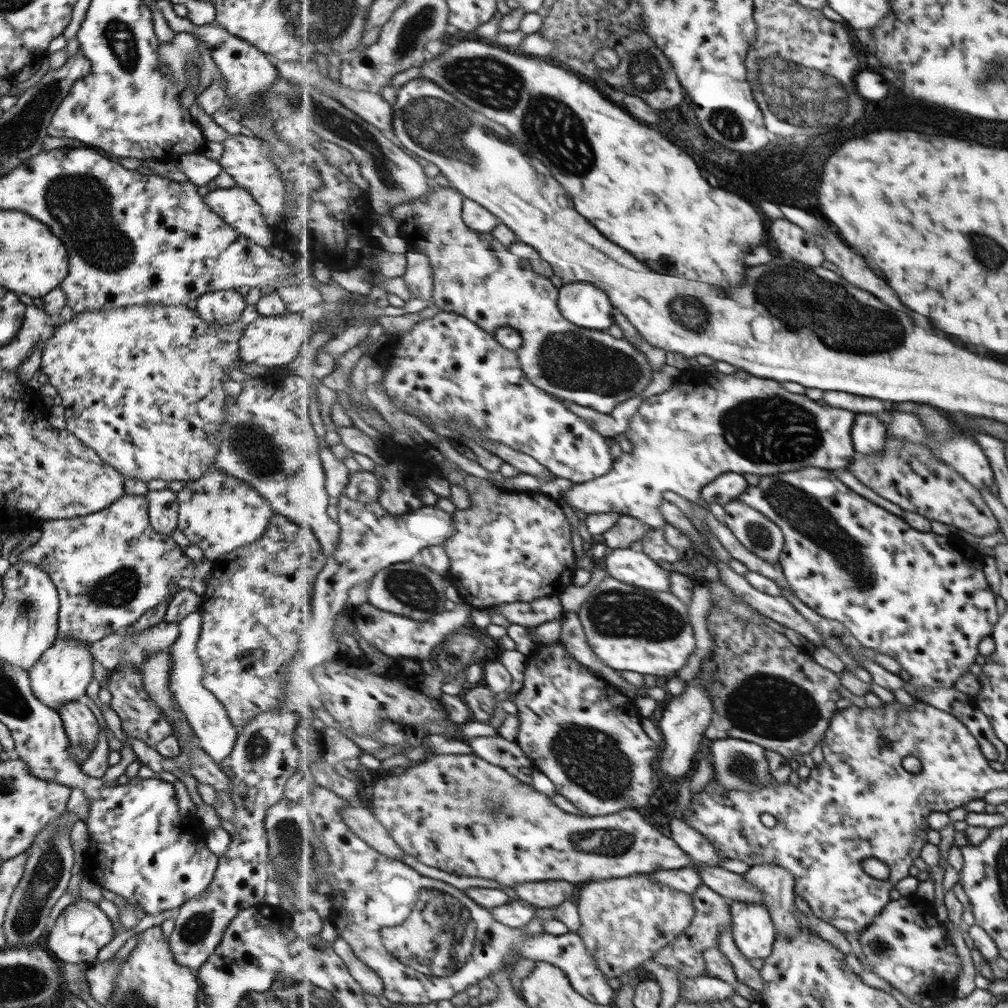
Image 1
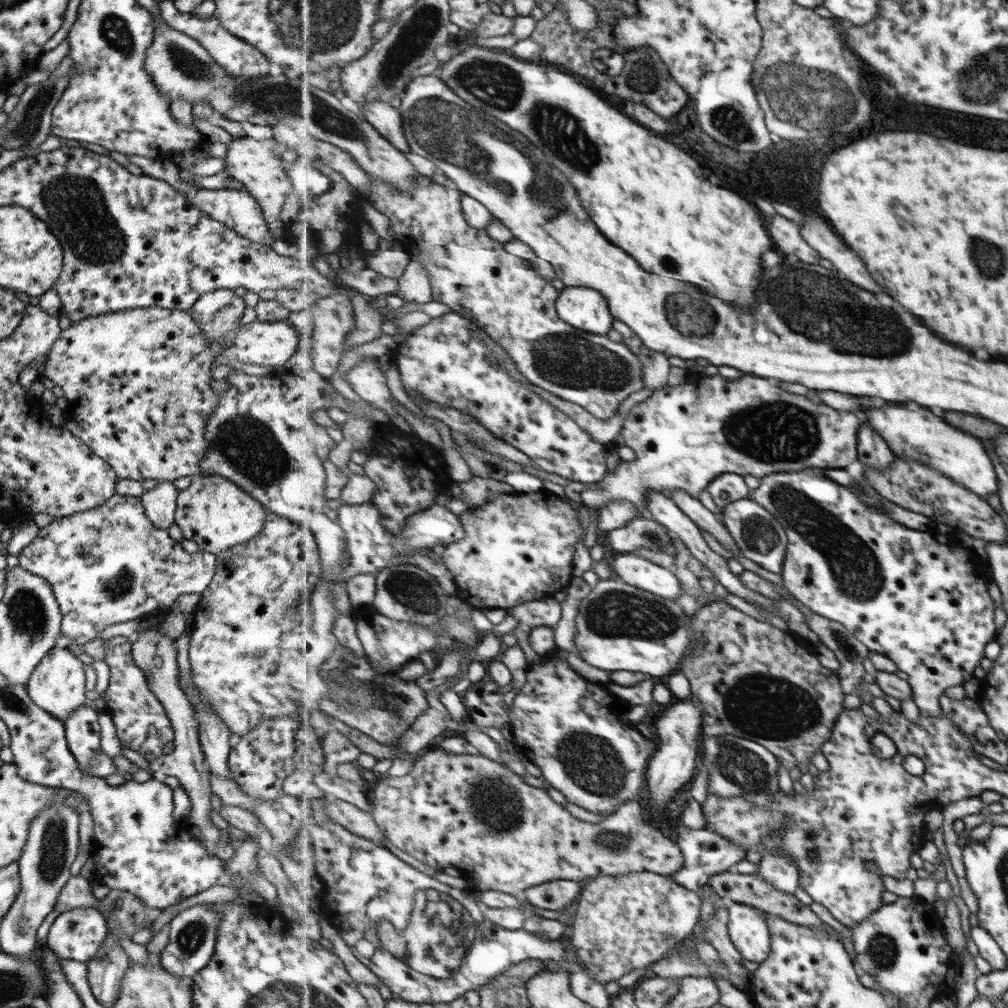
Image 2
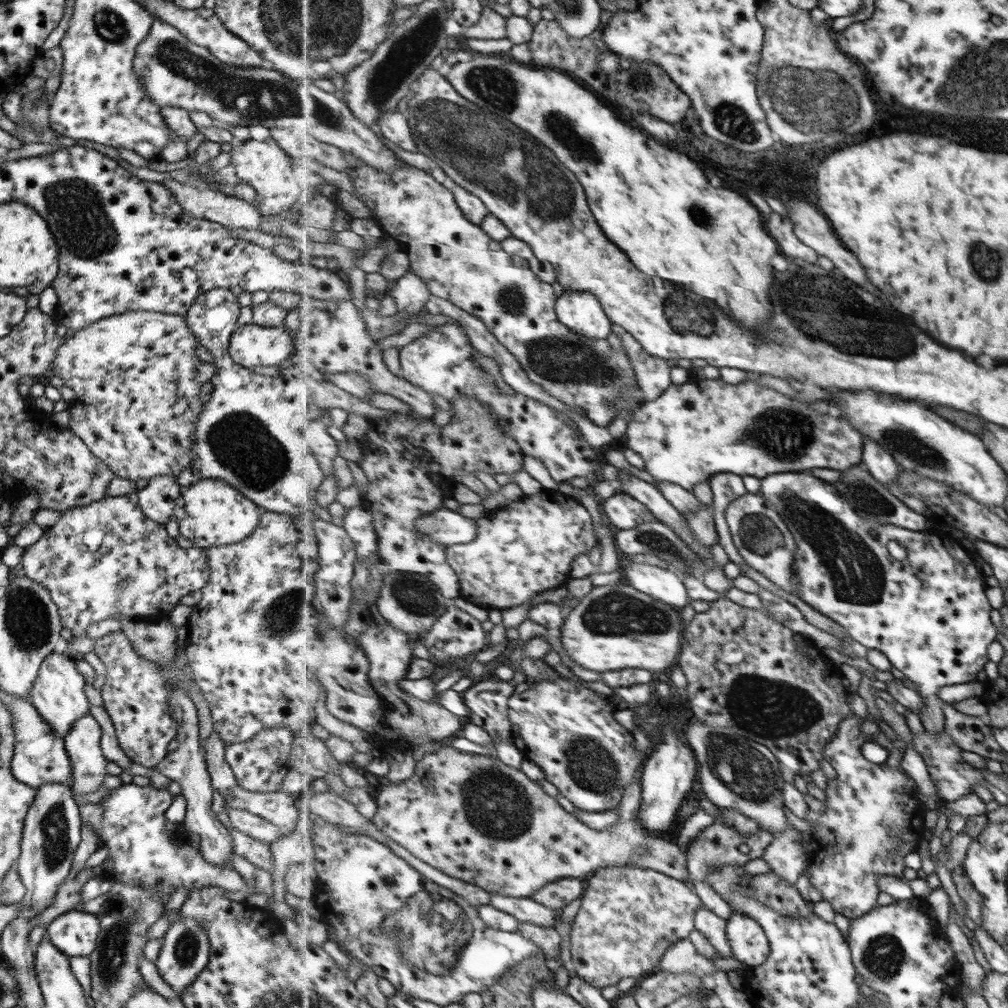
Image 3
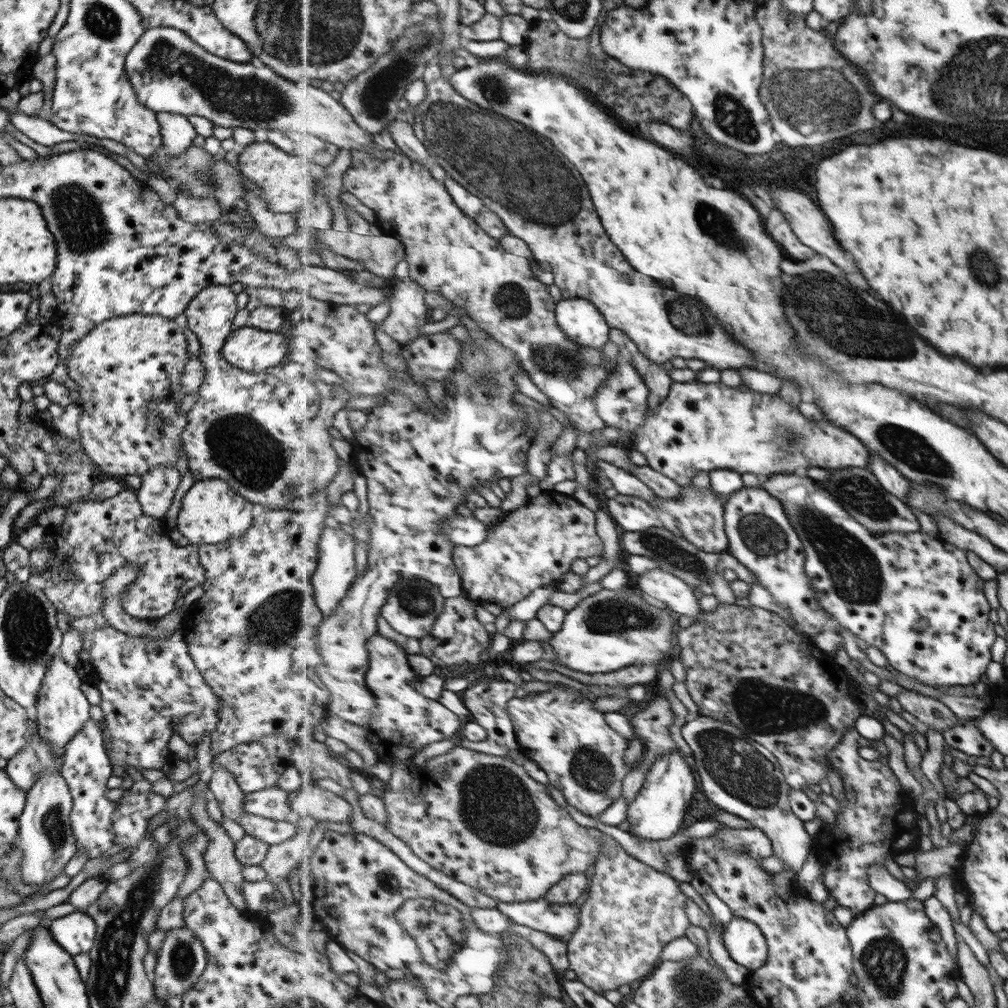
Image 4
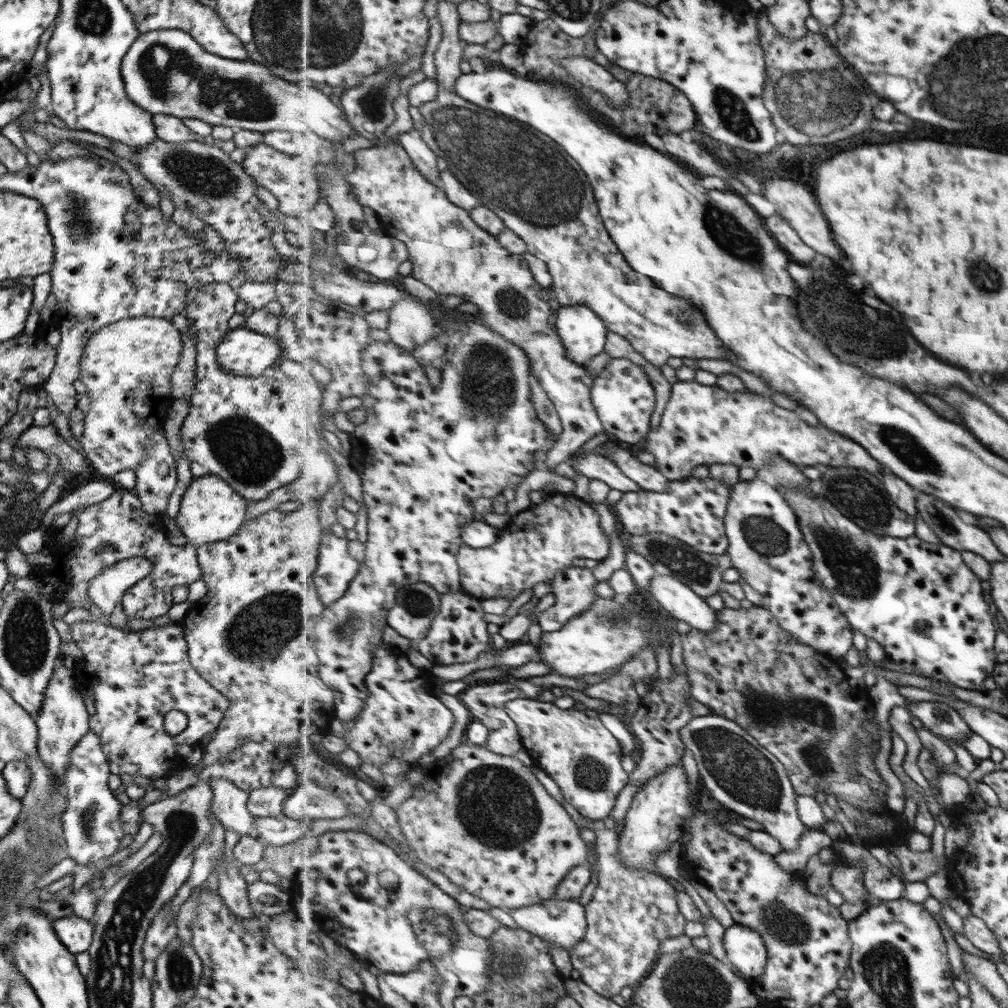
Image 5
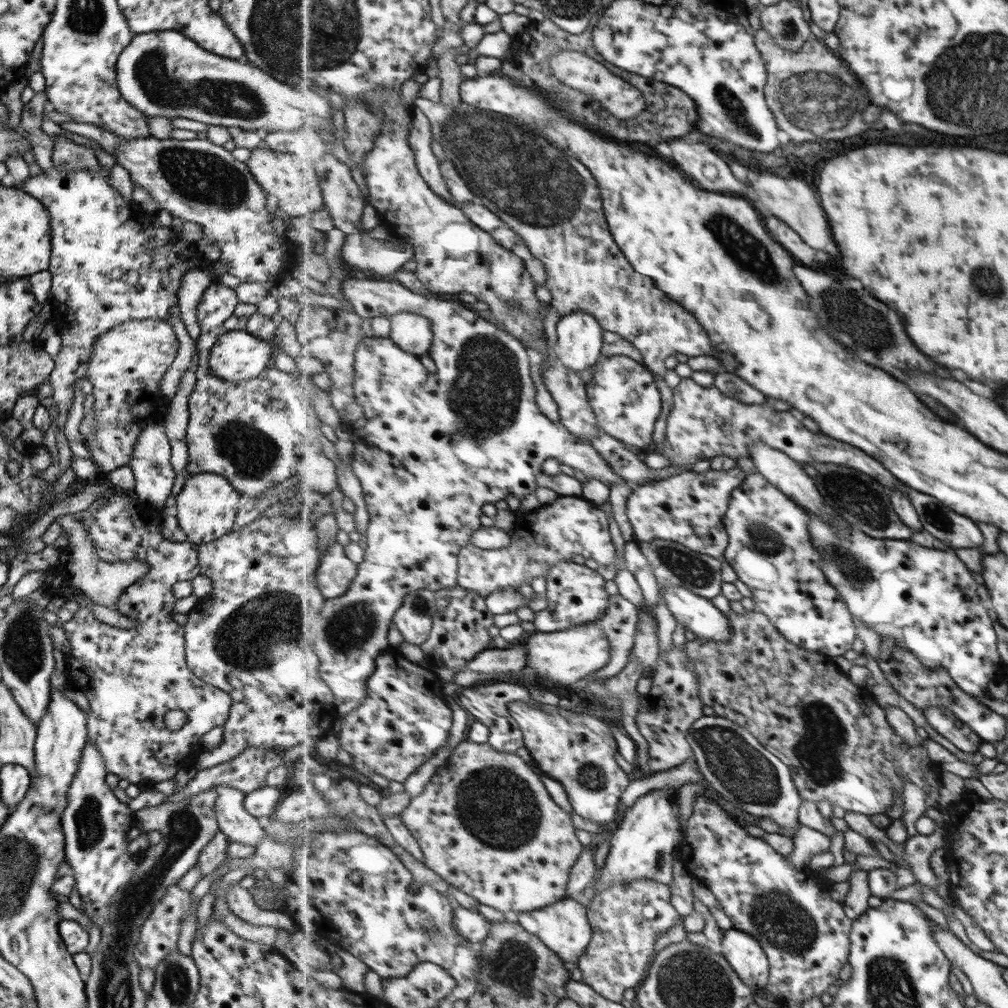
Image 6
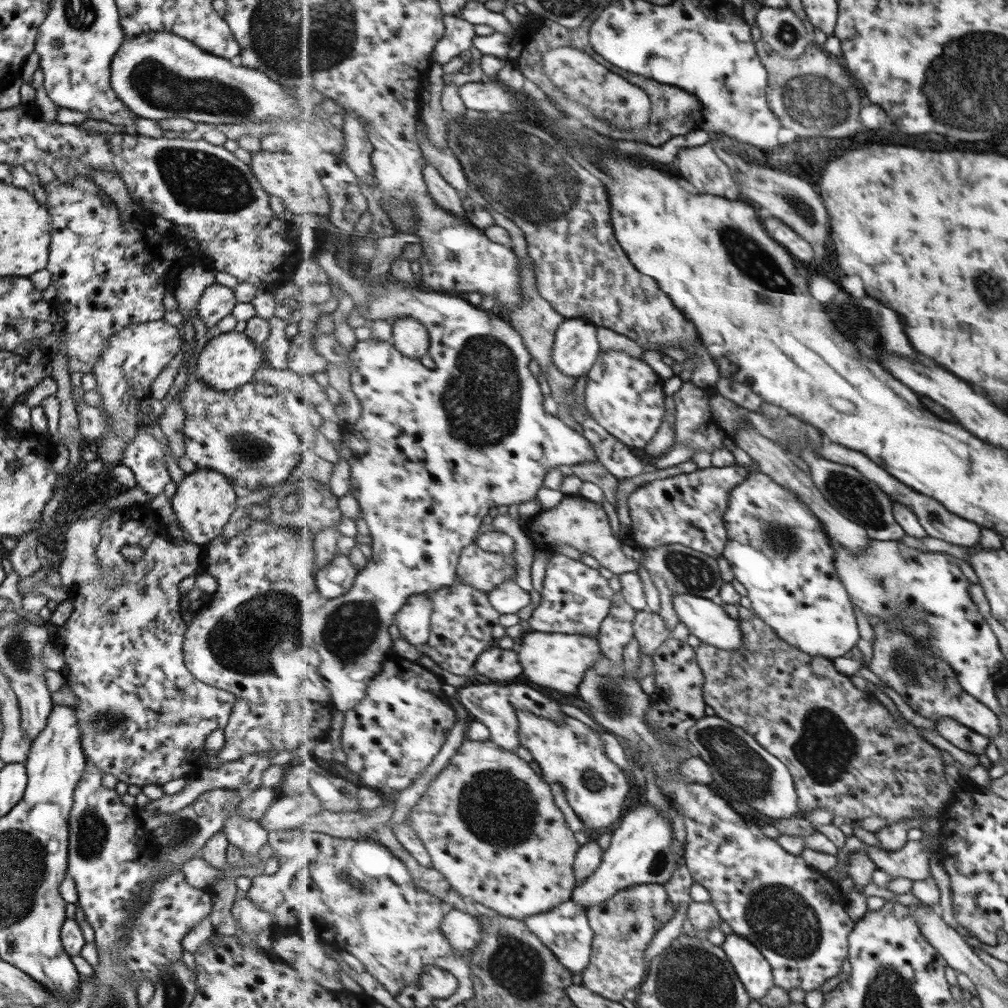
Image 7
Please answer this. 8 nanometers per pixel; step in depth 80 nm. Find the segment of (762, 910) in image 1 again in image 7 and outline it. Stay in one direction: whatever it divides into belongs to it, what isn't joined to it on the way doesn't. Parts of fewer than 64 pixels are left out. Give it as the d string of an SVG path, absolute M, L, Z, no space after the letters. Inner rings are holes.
M733 932L725 936L723 950L734 964L742 983L753 1000L761 1000L776 986L773 967L766 956L744 935Z

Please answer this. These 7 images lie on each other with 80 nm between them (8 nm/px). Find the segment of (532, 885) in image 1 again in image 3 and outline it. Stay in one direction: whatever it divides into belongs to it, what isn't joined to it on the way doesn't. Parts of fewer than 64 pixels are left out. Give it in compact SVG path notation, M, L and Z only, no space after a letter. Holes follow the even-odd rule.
M567 877L556 883L547 883L539 889L532 898L552 909L565 908L569 902L581 899L586 890L586 880L577 877Z

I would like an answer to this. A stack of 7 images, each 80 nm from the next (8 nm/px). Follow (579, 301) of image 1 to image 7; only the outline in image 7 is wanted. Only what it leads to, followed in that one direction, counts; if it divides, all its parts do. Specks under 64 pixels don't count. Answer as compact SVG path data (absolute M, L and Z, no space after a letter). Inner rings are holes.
M588 317L567 319L556 332L553 362L556 368L576 380L592 370L603 351L598 326Z

